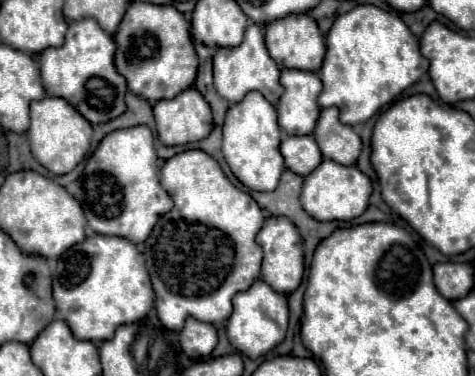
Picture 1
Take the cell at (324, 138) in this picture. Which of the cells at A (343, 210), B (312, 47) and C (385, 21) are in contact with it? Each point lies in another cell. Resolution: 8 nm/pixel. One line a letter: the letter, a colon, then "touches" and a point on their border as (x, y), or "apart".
A: touches (338, 162)
B: apart
C: touches (338, 115)

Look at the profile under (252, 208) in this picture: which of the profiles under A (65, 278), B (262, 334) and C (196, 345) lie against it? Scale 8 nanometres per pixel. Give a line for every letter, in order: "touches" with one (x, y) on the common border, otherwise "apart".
A: touches (148, 275)
B: touches (235, 295)
C: touches (197, 320)

